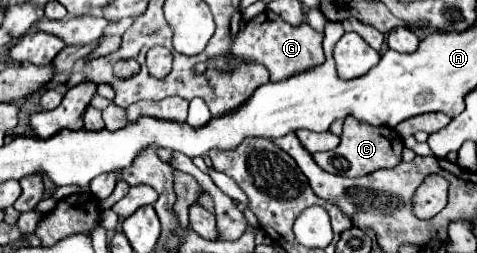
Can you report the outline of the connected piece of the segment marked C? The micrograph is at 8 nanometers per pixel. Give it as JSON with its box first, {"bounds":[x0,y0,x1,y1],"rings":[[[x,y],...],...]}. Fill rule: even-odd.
{"bounds":[313,117,403,177],"rings":[[[347,117],[343,123],[341,143],[333,151],[313,155],[313,159],[327,173],[345,175],[345,177],[361,177],[361,175],[369,175],[377,169],[389,169],[389,167],[399,165],[401,163],[401,151],[403,151],[403,141],[395,129],[373,127],[369,123],[357,121],[355,117]]]}

